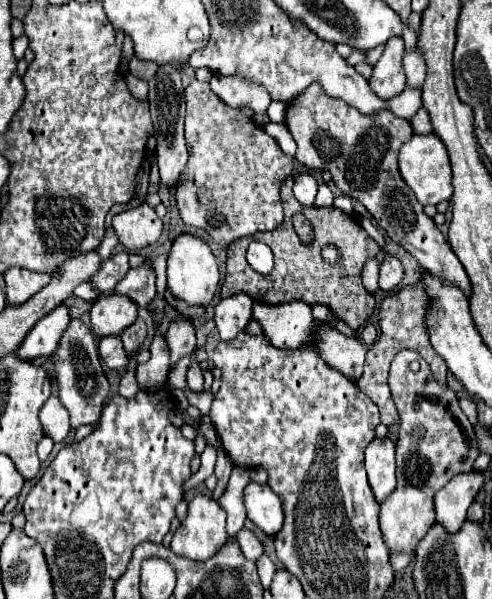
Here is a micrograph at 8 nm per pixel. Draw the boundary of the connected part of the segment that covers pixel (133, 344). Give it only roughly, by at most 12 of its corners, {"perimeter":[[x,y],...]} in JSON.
{"perimeter":[[138,319],[120,337],[128,355],[142,347],[146,323]]}

